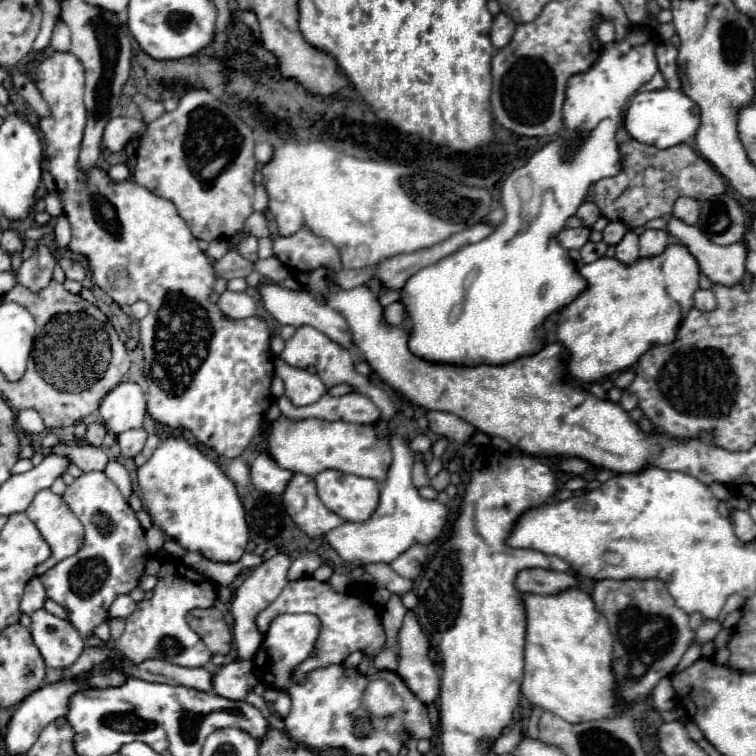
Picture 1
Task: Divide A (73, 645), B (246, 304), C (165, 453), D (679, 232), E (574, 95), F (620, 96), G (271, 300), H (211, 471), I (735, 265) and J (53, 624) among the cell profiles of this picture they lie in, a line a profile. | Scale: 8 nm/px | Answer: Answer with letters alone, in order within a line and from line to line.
A J
B
C H
D I
E F
G

